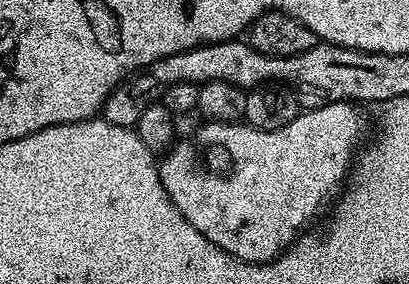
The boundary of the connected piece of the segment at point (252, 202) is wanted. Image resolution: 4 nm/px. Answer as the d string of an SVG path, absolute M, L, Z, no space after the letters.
M340 102L337 104L326 104L320 108L300 111L293 122L286 124L283 129L278 128L272 132L265 132L261 128L252 128L246 122L219 122L214 125L215 128L215 153L207 157L203 153L203 148L199 144L194 144L191 140L180 139L171 145L169 151L162 157L163 161L158 161L157 175L163 180L163 190L169 194L171 202L177 206L180 217L186 220L190 227L195 228L209 242L213 242L221 250L233 254L238 260L245 261L246 264L265 264L269 260L275 259L276 256L287 251L295 243L297 237L304 231L303 228L327 203L330 205L336 199L340 185L348 179L349 173L353 167L352 157L347 157L347 148L358 149L360 147L359 139L363 136L363 116L358 112L356 105L351 102Z

